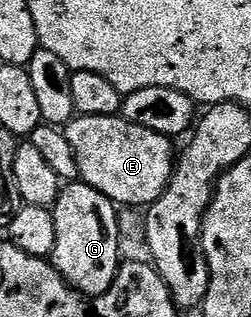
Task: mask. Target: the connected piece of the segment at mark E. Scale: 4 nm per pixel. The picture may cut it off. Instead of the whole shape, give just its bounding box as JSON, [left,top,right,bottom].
[63,115,178,209]

